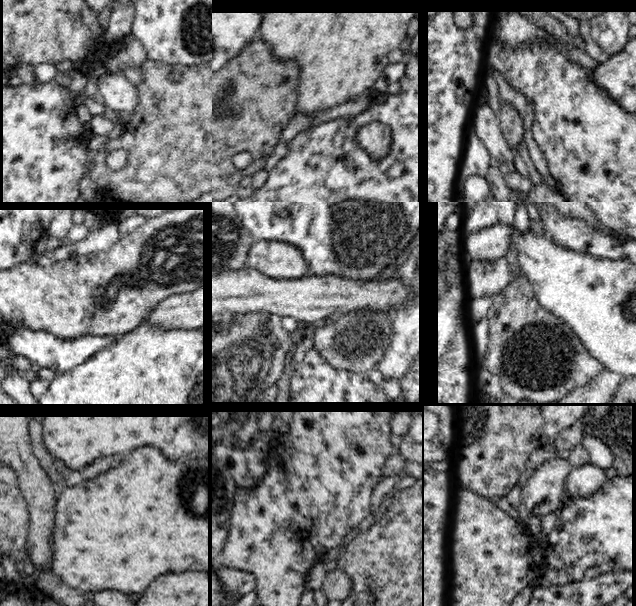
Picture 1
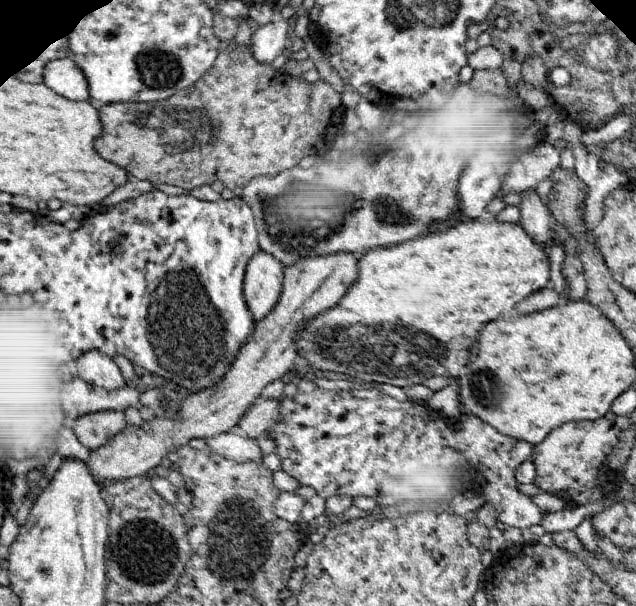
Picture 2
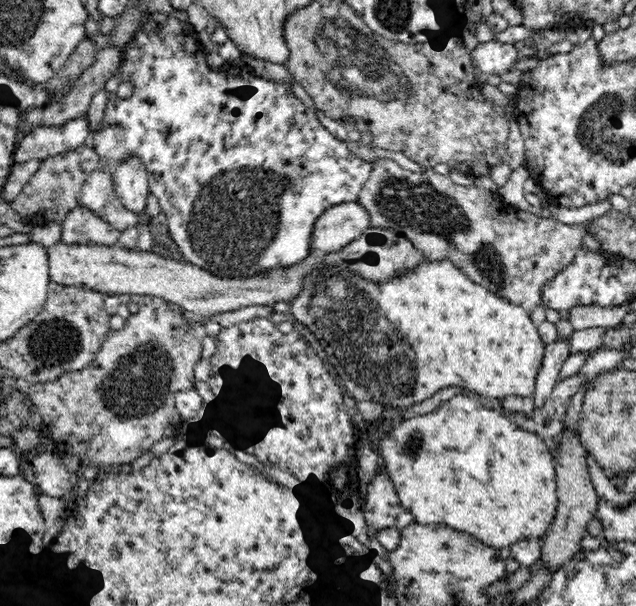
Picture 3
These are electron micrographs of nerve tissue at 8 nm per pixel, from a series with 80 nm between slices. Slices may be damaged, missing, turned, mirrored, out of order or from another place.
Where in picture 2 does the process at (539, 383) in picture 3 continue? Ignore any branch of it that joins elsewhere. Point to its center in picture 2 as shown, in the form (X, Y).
(536, 218)

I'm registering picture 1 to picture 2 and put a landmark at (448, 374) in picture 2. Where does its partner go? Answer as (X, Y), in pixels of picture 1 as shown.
(220, 445)

